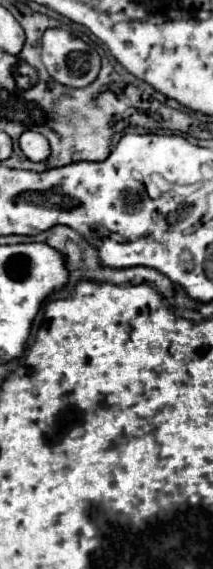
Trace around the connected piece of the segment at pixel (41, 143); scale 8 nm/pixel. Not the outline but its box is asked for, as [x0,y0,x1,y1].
[20,131,50,161]

